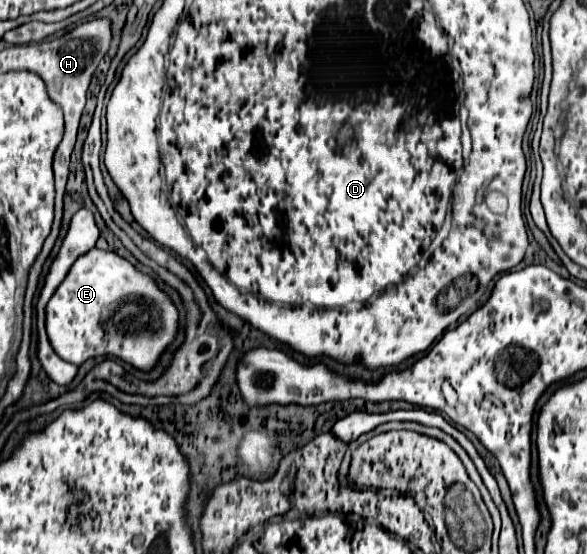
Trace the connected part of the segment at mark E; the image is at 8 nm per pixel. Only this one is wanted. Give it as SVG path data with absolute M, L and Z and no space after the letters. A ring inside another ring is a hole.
M91 249L89 253L81 255L47 305L49 341L53 343L57 355L73 365L83 365L93 357L115 357L147 373L157 365L159 357L175 341L179 327L179 311L173 305L171 297L155 283L151 275L141 273L127 259L119 257L113 251Z

